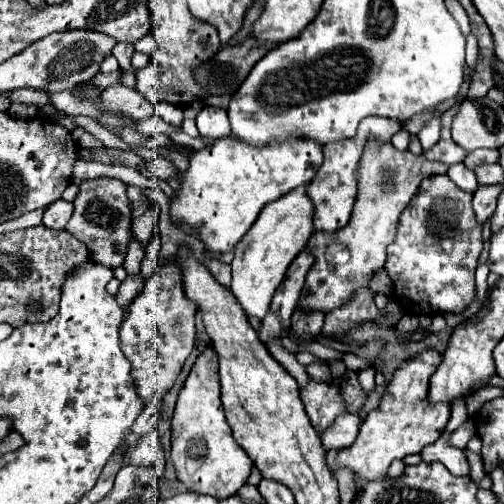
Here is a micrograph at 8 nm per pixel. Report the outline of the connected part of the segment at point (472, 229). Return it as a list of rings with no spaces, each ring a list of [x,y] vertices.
[[[428,176],[426,180],[422,180],[420,190],[416,192],[414,200],[410,200],[406,212],[402,212],[398,220],[396,238],[388,246],[388,258],[384,268],[394,282],[394,298],[406,312],[410,308],[416,314],[424,316],[434,316],[438,312],[462,314],[474,302],[476,298],[474,272],[478,266],[484,240],[482,240],[482,224],[476,220],[470,202],[472,194],[460,190],[448,176]]]

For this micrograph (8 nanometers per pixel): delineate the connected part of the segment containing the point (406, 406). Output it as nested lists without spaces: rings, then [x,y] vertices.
[[[426,350],[400,364],[392,382],[386,388],[386,394],[382,396],[380,406],[364,418],[356,442],[350,448],[338,452],[336,460],[340,468],[348,468],[352,476],[362,478],[364,482],[382,482],[388,478],[388,468],[392,460],[404,458],[408,454],[418,454],[422,452],[422,448],[440,438],[450,418],[450,406],[426,404],[428,382],[430,376],[436,372],[440,360],[442,356],[436,350]]]

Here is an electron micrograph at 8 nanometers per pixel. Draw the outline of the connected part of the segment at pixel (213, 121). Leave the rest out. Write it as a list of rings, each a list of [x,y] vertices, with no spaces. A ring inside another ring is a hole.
[[[204,106],[196,116],[196,126],[203,137],[218,139],[230,134],[226,110],[218,106]]]

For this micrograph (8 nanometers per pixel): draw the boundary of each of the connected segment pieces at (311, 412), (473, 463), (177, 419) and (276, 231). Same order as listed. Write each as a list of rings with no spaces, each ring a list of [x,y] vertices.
[[[310,378],[308,384],[300,390],[300,398],[302,398],[306,414],[318,434],[326,432],[326,428],[338,416],[348,412],[340,386],[334,382],[318,382],[318,380]]]
[[[470,451],[465,452],[470,466],[470,477],[478,485],[481,479],[486,476],[483,460],[479,454]]]
[[[208,348],[194,364],[188,374],[172,416],[172,450],[170,458],[178,480],[196,494],[208,494],[218,500],[234,496],[248,480],[252,460],[238,448],[232,438],[230,426],[226,424],[222,402],[220,402],[220,382],[218,382],[218,358],[212,348]]]
[[[296,188],[294,192],[290,192],[290,196],[282,196],[278,204],[266,204],[266,208],[262,208],[262,216],[258,216],[258,220],[234,248],[230,290],[234,292],[242,310],[248,316],[256,316],[262,320],[268,314],[272,296],[276,288],[282,284],[290,262],[294,260],[294,256],[298,256],[298,252],[302,252],[306,240],[314,232],[310,216],[312,216],[310,200],[304,188]]]

